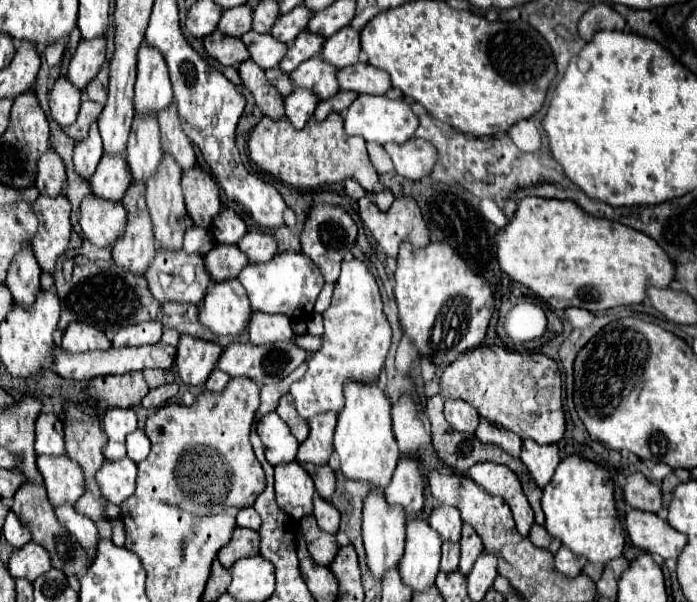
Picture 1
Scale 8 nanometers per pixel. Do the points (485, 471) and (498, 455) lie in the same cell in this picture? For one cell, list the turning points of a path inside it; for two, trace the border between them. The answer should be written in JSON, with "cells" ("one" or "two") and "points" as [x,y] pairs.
{"cells":"two","points":[[466,474],[475,463],[480,463],[481,461],[487,460],[506,465],[520,479],[523,491],[527,496],[527,501],[533,508],[534,521]]}

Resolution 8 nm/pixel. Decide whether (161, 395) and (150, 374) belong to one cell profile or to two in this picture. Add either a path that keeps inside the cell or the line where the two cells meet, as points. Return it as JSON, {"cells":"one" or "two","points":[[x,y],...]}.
{"cells":"two","points":[[150,390],[156,389],[157,387],[162,387],[163,385],[172,383],[176,380]]}

